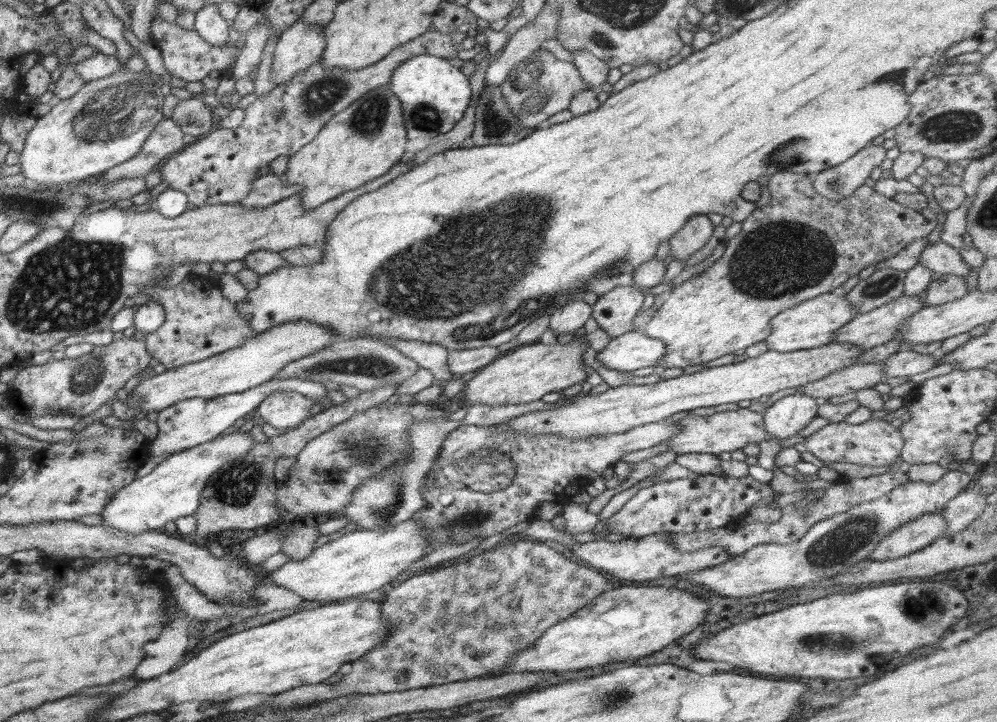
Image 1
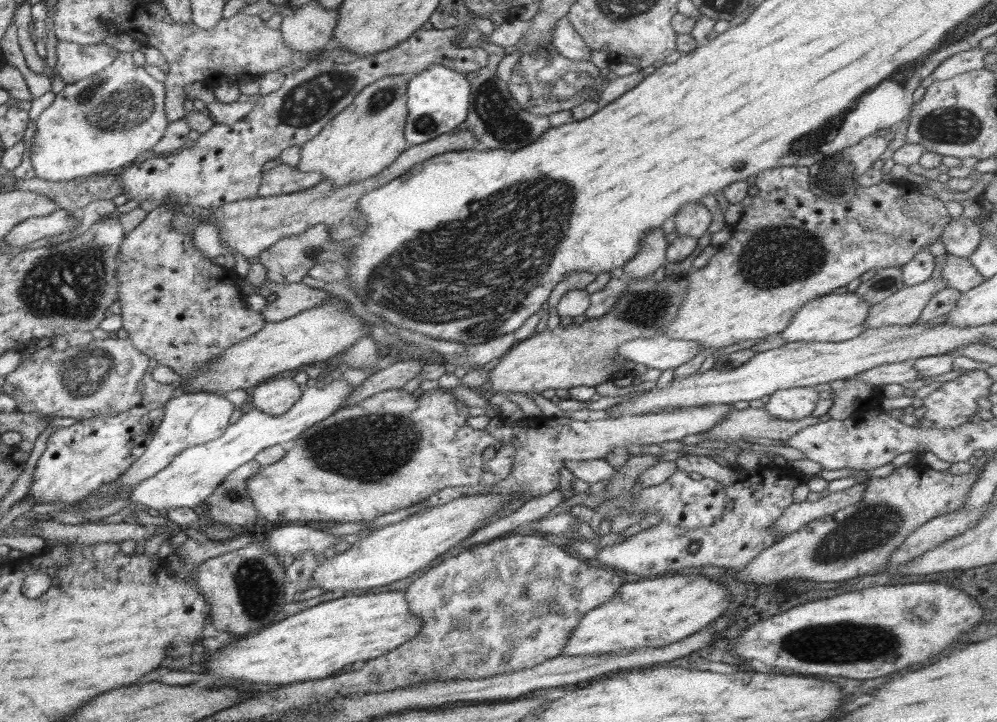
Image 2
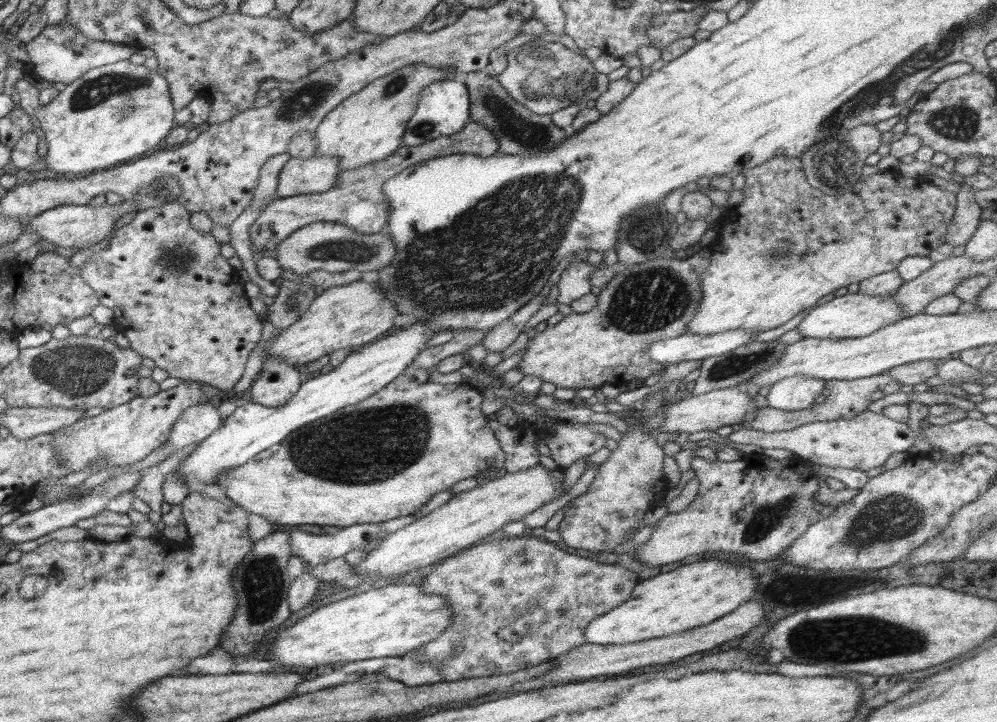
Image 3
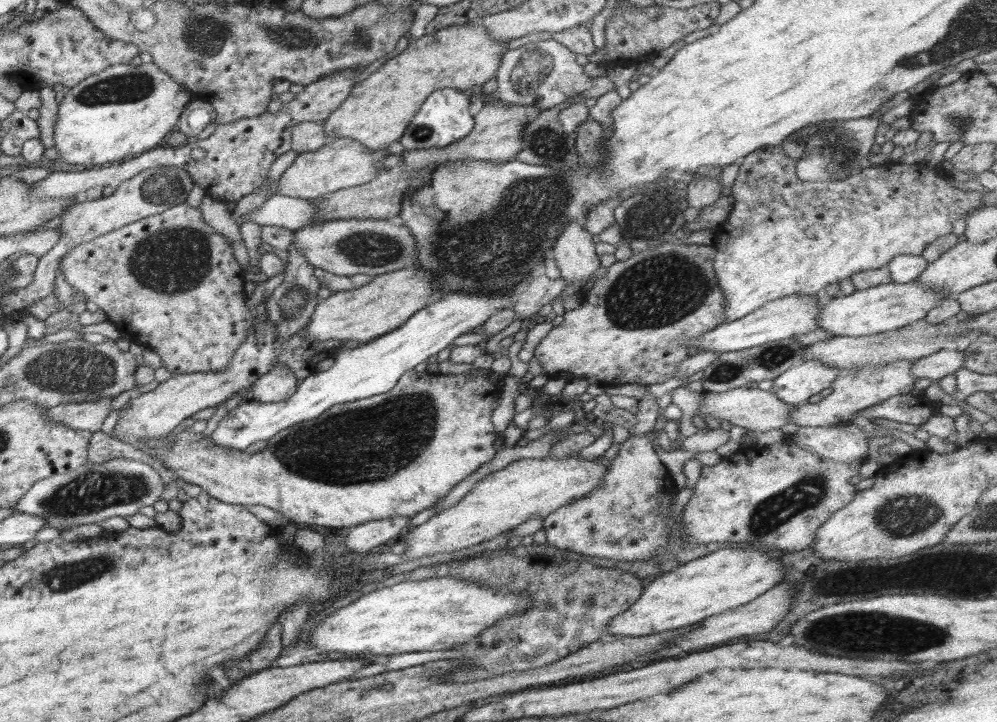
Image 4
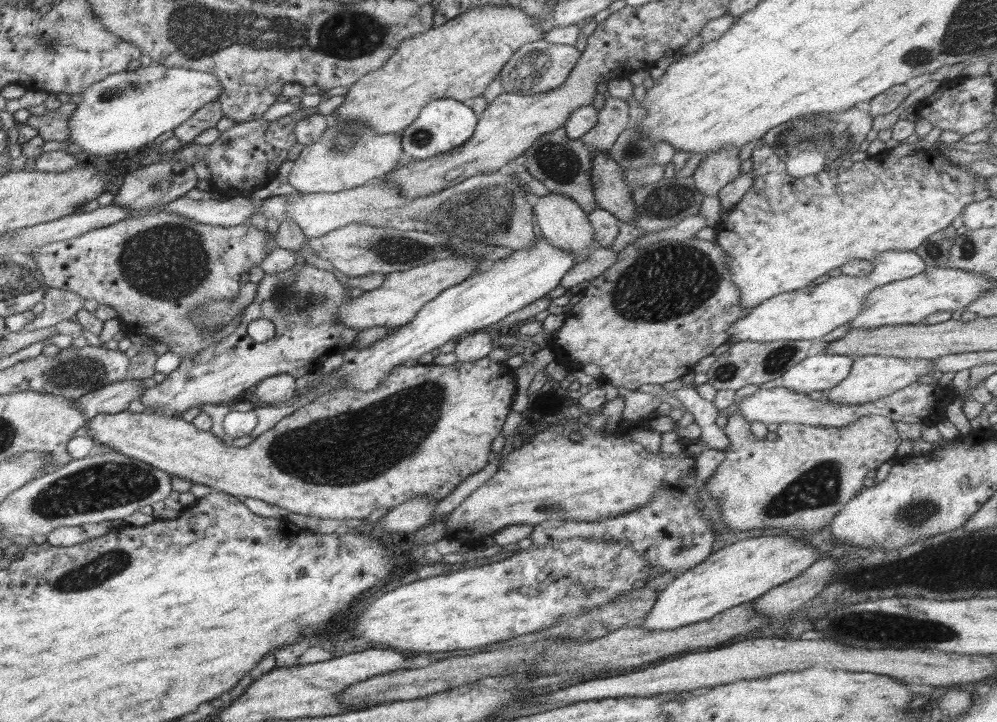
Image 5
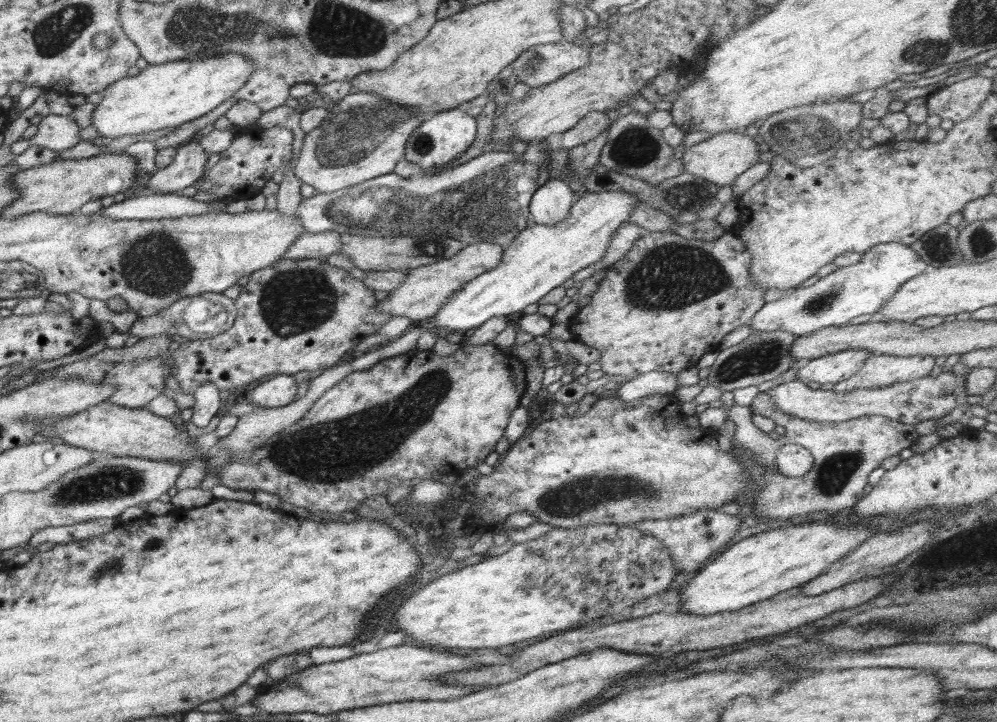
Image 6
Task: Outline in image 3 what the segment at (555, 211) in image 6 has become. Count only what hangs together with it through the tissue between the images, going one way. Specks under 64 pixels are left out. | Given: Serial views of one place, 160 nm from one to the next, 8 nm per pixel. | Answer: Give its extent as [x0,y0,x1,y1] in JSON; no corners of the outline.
[557,261,594,306]

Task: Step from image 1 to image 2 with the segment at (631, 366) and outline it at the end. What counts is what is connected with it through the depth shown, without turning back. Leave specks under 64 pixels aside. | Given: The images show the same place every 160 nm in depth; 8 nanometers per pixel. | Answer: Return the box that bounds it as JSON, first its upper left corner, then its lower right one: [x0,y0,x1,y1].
[618,334,701,371]

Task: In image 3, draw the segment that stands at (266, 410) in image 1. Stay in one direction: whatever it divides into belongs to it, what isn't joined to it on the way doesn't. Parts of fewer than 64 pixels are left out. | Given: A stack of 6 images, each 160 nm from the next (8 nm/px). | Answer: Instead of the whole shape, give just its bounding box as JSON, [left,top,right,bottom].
[247,360,303,406]

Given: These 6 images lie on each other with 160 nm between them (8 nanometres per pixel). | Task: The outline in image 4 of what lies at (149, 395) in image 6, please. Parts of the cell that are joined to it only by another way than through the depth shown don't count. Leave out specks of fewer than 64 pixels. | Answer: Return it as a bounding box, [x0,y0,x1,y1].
[45,399,112,433]

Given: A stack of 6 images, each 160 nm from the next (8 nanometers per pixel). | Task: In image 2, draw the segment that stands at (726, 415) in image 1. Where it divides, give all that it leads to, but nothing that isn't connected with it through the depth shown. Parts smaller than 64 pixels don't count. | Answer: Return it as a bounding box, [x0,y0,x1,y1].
[707,407,819,445]

